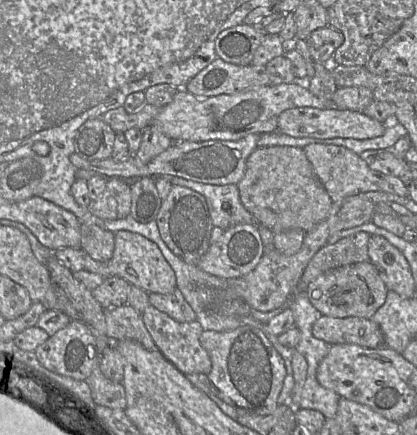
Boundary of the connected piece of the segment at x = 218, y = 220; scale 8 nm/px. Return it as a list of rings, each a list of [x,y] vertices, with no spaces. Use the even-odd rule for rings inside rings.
[[[179,177],[170,179],[172,185],[190,188],[205,197],[214,227],[226,230],[255,222],[252,214],[241,203],[237,185],[204,184]]]

